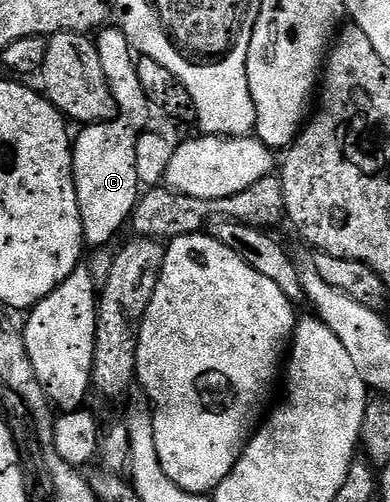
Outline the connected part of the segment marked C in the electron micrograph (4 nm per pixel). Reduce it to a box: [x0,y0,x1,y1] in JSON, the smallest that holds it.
[72,26,154,247]

